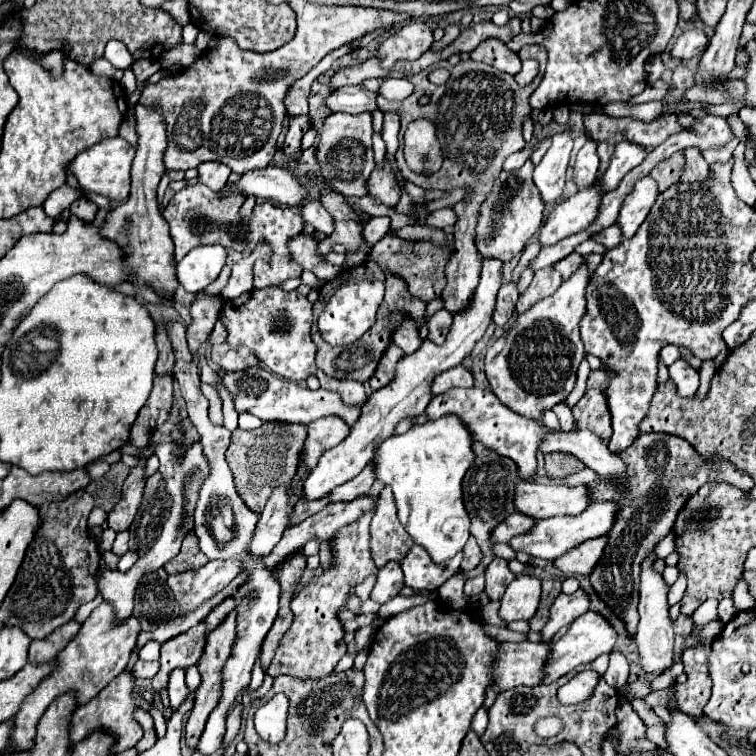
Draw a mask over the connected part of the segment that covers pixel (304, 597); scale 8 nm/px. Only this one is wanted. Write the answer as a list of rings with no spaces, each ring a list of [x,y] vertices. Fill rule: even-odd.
[[[373,510],[363,514],[359,520],[343,526],[331,538],[331,566],[329,570],[313,576],[305,586],[301,586],[293,600],[291,610],[295,612],[295,620],[291,628],[283,634],[277,652],[271,660],[269,672],[287,672],[299,678],[323,678],[331,674],[337,662],[345,656],[345,630],[339,622],[339,608],[345,604],[351,586],[369,576],[371,572],[377,574],[377,568],[369,554],[369,522],[373,518]]]

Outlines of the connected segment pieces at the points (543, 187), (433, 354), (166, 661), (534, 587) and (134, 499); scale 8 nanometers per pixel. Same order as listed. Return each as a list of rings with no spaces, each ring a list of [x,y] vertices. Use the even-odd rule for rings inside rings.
[[[557,132],[551,140],[551,148],[533,172],[533,182],[541,192],[541,198],[549,204],[553,204],[555,198],[559,198],[563,192],[565,164],[569,164],[569,154],[573,148],[573,138],[569,136],[569,132]]]
[[[487,258],[483,262],[481,282],[479,282],[479,286],[477,286],[477,290],[471,298],[471,304],[469,304],[467,310],[453,316],[453,326],[447,334],[445,344],[435,346],[433,342],[425,340],[423,346],[415,354],[405,356],[399,362],[393,382],[369,396],[369,400],[363,408],[363,414],[357,420],[357,424],[351,428],[351,434],[347,436],[347,440],[343,440],[335,448],[329,448],[327,452],[323,452],[319,464],[315,466],[315,470],[311,472],[311,476],[307,478],[307,482],[303,486],[303,498],[305,500],[319,500],[319,498],[327,496],[333,488],[353,480],[369,464],[371,454],[375,452],[375,446],[381,440],[393,436],[393,430],[395,430],[399,420],[423,414],[423,410],[427,408],[427,404],[431,400],[433,378],[437,374],[453,368],[453,366],[459,366],[463,362],[463,358],[473,352],[473,348],[481,340],[485,328],[491,324],[493,310],[495,310],[495,298],[497,298],[497,292],[499,292],[499,286],[501,286],[501,268],[503,268],[501,260],[493,260],[493,258],[489,260]]]
[[[197,624],[195,628],[167,640],[161,646],[161,668],[157,672],[157,676],[151,680],[153,690],[161,690],[167,686],[169,680],[169,672],[173,668],[189,668],[193,664],[199,662],[199,658],[203,656],[203,646],[205,646],[205,630],[203,624]]]
[[[529,574],[517,576],[505,590],[499,608],[499,618],[505,620],[505,624],[513,620],[531,620],[539,606],[539,596],[541,596],[541,580]]]
[[[139,460],[139,466],[133,468],[129,478],[125,480],[121,500],[109,512],[107,526],[113,528],[115,532],[129,530],[129,526],[135,518],[135,512],[141,504],[141,494],[143,494],[143,474],[145,474],[145,460]]]

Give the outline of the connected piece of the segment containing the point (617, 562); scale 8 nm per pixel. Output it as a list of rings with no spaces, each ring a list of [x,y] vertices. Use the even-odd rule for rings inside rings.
[[[641,434],[627,450],[619,452],[617,456],[631,466],[631,474],[635,474],[635,478],[629,478],[627,482],[603,478],[587,484],[587,496],[591,504],[611,500],[619,506],[615,526],[607,532],[609,544],[603,550],[603,558],[589,574],[589,580],[595,594],[625,622],[627,636],[633,638],[639,622],[637,600],[643,558],[647,558],[657,542],[671,532],[677,512],[683,508],[687,498],[707,482],[731,482],[743,490],[753,490],[755,482],[747,474],[739,474],[735,466],[727,466],[727,462],[705,462],[699,458],[699,454],[695,454],[693,446],[671,434]]]

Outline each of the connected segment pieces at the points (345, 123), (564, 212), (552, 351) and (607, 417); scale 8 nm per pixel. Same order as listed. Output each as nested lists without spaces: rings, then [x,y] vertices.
[[[371,112],[363,114],[331,114],[321,128],[321,146],[317,150],[317,160],[321,164],[323,176],[337,192],[343,196],[367,196],[367,180],[373,172],[373,142],[371,142]]]
[[[591,186],[555,204],[545,220],[545,226],[541,226],[539,230],[539,244],[553,246],[567,236],[585,230],[597,218],[599,212],[597,206],[601,198],[603,198],[603,190],[599,186]]]
[[[583,264],[569,280],[565,280],[561,284],[561,288],[555,294],[539,300],[531,310],[519,314],[511,322],[511,328],[505,334],[503,352],[499,352],[497,356],[487,354],[487,358],[485,358],[485,374],[487,374],[487,380],[489,380],[491,392],[507,408],[511,408],[517,414],[523,414],[525,418],[533,418],[539,424],[541,424],[543,410],[547,410],[547,406],[543,402],[547,402],[551,398],[567,398],[567,394],[575,386],[577,368],[579,368],[579,362],[585,356],[583,342],[579,338],[579,320],[585,314],[585,288],[587,288],[587,284],[589,284],[587,264]]]
[[[605,370],[591,372],[591,376],[587,378],[587,390],[585,390],[583,398],[579,400],[579,404],[573,408],[577,428],[591,430],[599,438],[605,438],[605,442],[609,442],[609,438],[613,434],[611,414],[607,410],[605,394],[601,392],[601,388],[607,384],[609,378],[611,378],[611,374]]]

